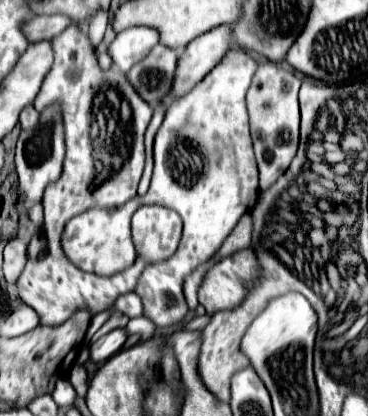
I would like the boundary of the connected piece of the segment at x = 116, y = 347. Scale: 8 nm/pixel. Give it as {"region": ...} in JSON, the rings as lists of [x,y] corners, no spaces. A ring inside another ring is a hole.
{"region":[[[117,328],[117,330],[101,336],[97,342],[91,344],[89,358],[93,362],[105,362],[105,360],[109,360],[113,354],[117,354],[121,350],[125,340],[127,340],[127,332],[123,328]]]}

